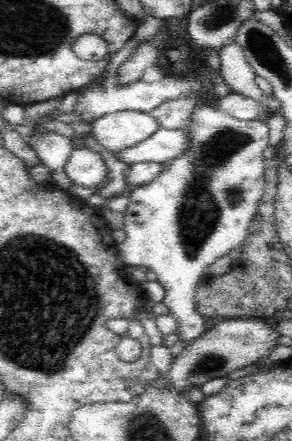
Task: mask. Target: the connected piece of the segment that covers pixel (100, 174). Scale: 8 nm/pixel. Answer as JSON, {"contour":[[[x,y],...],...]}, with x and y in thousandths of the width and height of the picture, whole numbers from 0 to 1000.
{"contour":[[[257,336],[226,372],[226,399],[267,422],[322,429],[366,408],[370,379],[356,354],[305,336]]]}

